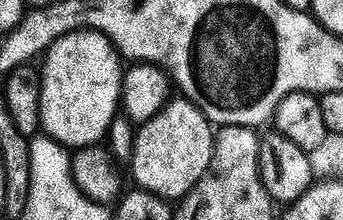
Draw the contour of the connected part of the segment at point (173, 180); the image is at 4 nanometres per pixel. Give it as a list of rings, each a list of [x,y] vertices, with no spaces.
[[[186,98],[172,99],[166,107],[161,109],[149,123],[142,125],[135,136],[135,149],[131,152],[131,172],[140,189],[145,192],[152,192],[154,196],[168,202],[182,201],[184,196],[190,194],[201,182],[201,178],[209,170],[213,150],[215,149],[216,129],[203,116],[202,110],[191,104]]]

